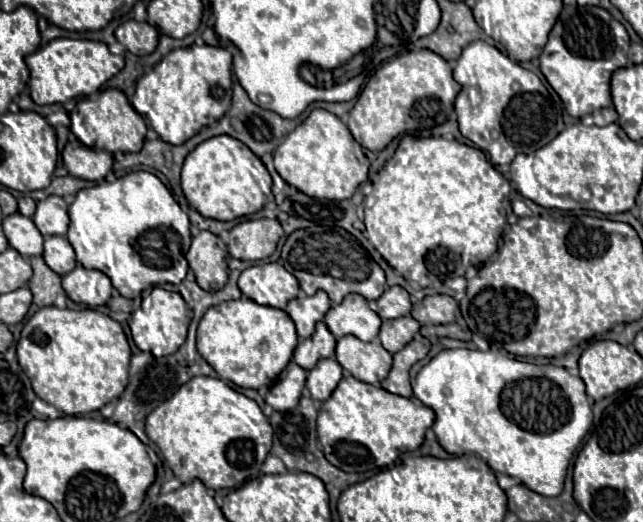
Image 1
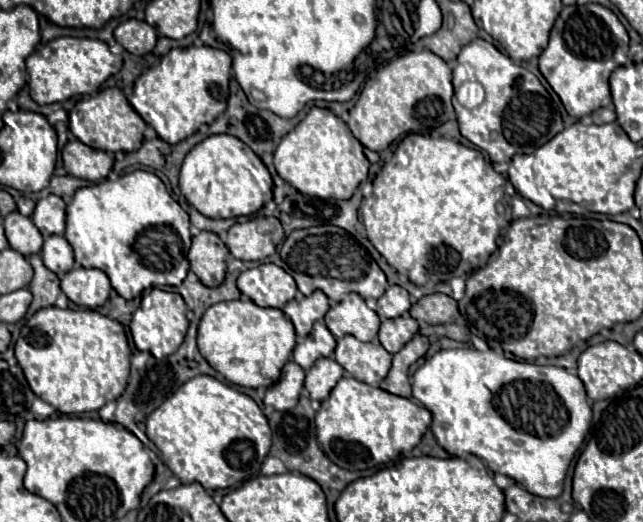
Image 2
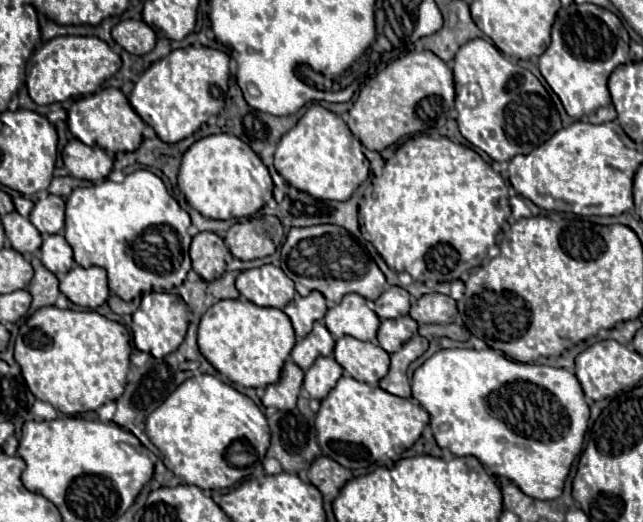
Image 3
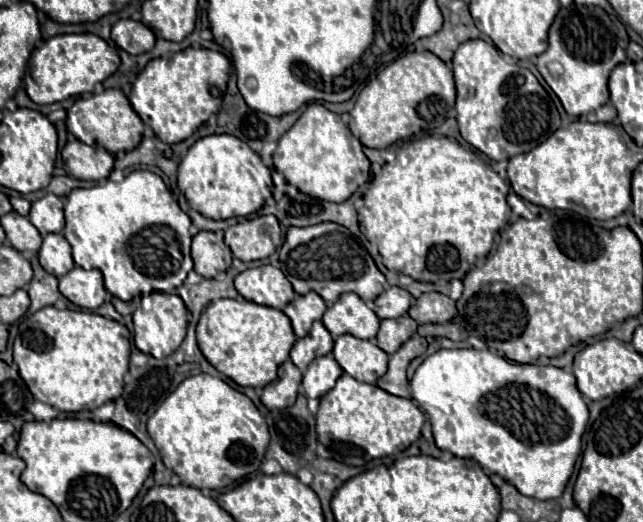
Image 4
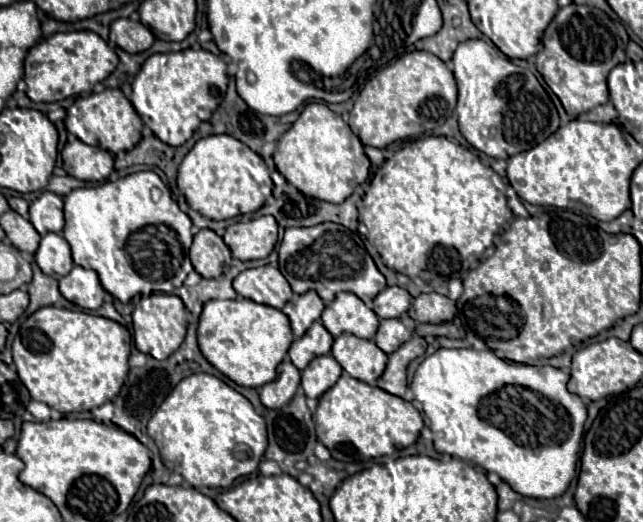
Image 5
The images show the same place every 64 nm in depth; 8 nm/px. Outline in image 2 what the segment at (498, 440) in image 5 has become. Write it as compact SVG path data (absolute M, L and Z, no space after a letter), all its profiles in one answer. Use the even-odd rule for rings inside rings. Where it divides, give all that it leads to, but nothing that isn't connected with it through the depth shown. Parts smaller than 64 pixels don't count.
M474 335L472 339L472 347L438 350L428 358L412 376L412 396L432 412L430 428L448 454L474 454L484 460L494 474L512 478L530 494L558 498L562 494L566 470L590 428L592 410L582 380L558 366L536 366L508 358L500 346L496 351L483 337Z

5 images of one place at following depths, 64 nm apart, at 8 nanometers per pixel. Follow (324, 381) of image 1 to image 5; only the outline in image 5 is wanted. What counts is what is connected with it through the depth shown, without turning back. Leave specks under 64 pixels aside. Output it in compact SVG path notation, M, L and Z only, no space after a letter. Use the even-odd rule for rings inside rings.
M318 356L302 370L302 390L306 398L320 398L328 388L336 384L342 374L342 366L334 356Z

